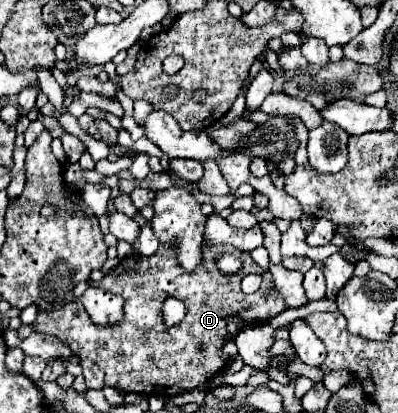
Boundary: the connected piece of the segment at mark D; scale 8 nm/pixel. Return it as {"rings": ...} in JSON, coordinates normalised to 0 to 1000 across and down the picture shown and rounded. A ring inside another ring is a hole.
{"rings":[[[405,588],[399,608],[379,622],[324,617],[254,676],[254,700],[314,724],[299,782],[264,792],[239,787],[214,743],[198,729],[183,729],[138,753],[98,758],[88,797],[148,816],[148,826],[168,831],[198,869],[244,879],[264,903],[264,932],[304,952],[359,952],[379,937],[399,961],[435,961],[480,947],[570,884],[570,869],[550,855],[560,831],[585,826],[621,787],[666,782],[721,748],[686,695],[681,666],[661,661],[626,613],[595,608],[580,593],[545,593],[520,608],[510,603],[510,622],[515,637],[480,661],[450,646],[435,603],[420,588]],[[555,613],[601,617],[601,627],[611,627],[611,656],[601,656],[601,666],[560,666],[540,637]],[[626,661],[661,666],[661,685],[646,709],[616,714],[606,705],[606,676]],[[420,719],[445,719],[470,743],[465,772],[440,792],[420,792],[405,768],[405,729]]]}

